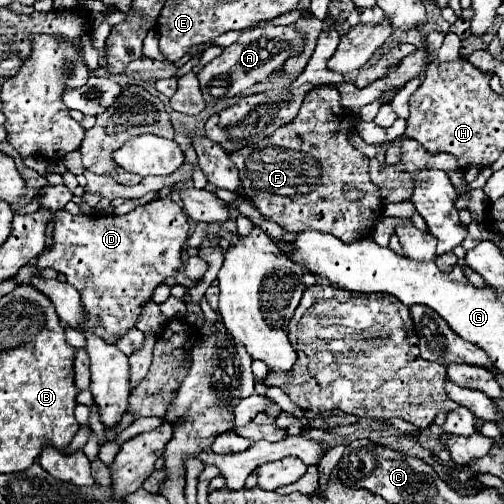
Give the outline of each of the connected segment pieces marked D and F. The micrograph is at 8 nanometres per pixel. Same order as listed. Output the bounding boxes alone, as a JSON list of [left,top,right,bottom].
[[37,199,189,345],[229,87,383,243]]

